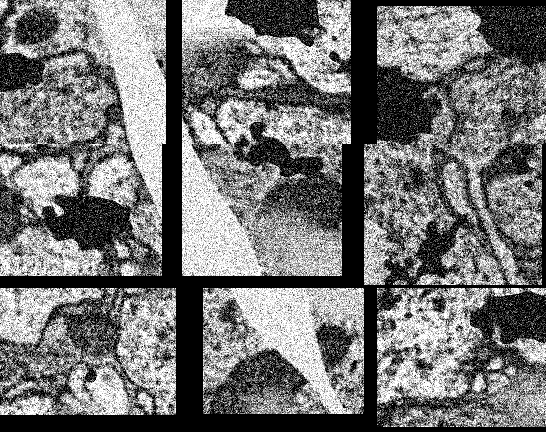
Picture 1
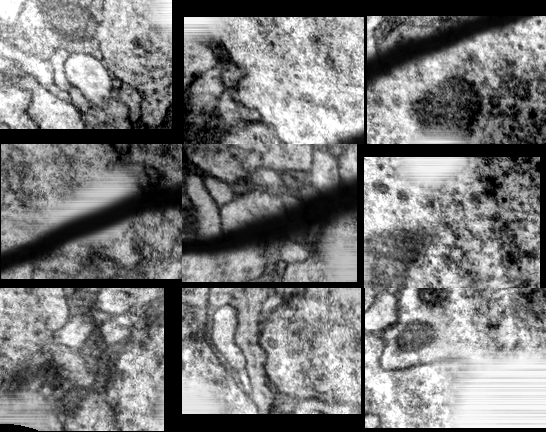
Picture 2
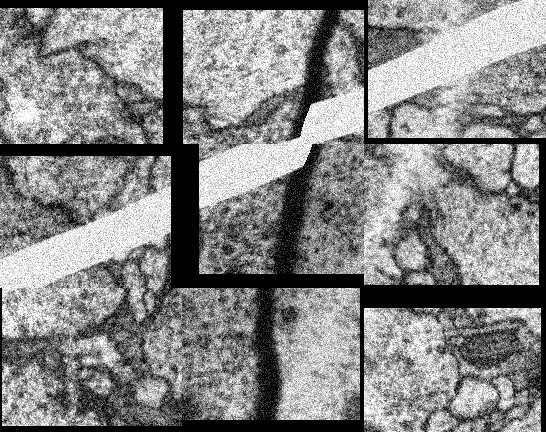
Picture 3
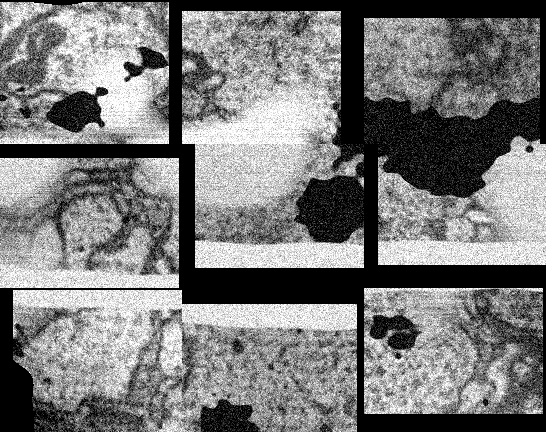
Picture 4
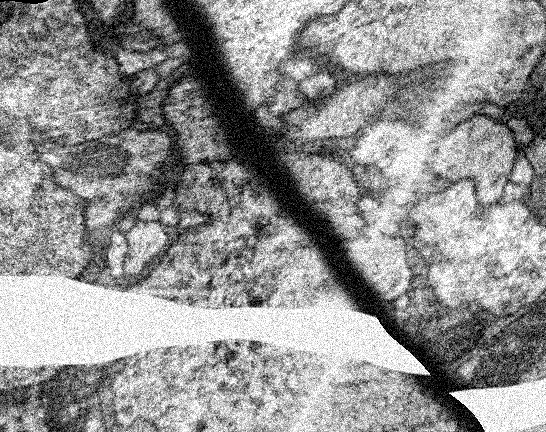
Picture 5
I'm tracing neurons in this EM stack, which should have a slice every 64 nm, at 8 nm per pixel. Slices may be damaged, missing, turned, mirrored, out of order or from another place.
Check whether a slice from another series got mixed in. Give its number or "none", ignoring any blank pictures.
none

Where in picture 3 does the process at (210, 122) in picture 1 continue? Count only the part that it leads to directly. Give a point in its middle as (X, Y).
(335, 49)

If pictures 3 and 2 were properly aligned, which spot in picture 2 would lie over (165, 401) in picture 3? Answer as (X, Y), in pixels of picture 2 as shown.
(55, 349)

